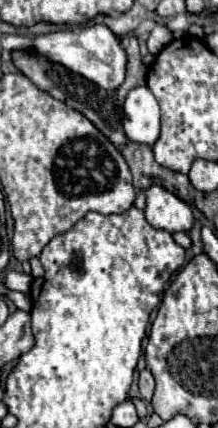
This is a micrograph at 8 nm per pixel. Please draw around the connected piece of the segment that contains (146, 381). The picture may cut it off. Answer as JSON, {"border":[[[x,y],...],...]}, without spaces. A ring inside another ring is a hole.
{"border":[[[144,369],[144,371],[140,373],[138,387],[140,387],[140,395],[142,395],[142,399],[150,401],[150,399],[152,399],[152,393],[154,393],[156,383],[154,383],[154,377],[152,377],[152,373],[150,373],[148,369]]]}

